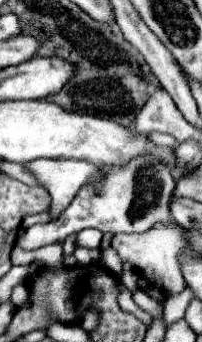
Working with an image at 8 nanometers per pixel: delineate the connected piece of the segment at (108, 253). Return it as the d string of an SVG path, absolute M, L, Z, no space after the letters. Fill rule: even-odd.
M108 246L108 248L102 250L102 258L100 260L106 266L106 270L110 270L114 276L120 276L120 272L122 272L122 260L120 260L118 252L112 246Z

